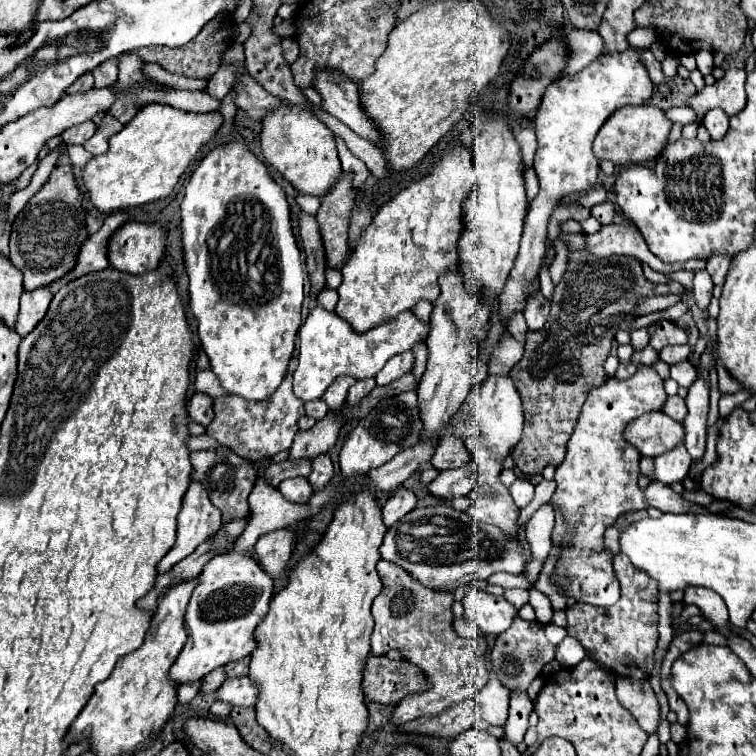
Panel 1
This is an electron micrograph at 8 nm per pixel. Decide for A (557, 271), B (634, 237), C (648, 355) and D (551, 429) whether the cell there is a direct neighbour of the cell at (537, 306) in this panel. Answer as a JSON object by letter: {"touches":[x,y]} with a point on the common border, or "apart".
{"A":"apart","B":"apart","C":"apart","D":{"touches":[545,321]}}

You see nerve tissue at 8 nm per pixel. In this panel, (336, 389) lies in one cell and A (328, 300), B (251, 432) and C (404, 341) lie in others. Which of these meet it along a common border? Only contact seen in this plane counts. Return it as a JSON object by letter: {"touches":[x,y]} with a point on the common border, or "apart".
{"A":"apart","B":"apart","C":{"touches":[335,379]}}

